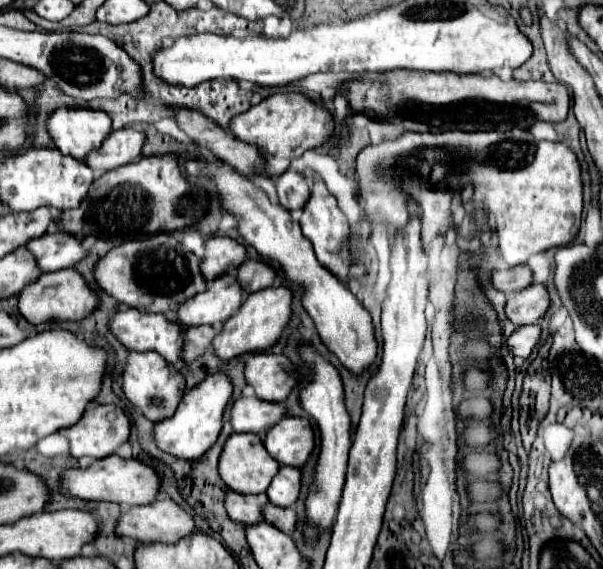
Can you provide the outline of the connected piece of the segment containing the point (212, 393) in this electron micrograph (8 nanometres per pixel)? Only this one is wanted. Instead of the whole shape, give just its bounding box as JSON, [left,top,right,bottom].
[154,373,232,459]

